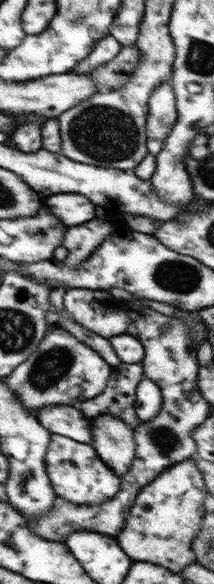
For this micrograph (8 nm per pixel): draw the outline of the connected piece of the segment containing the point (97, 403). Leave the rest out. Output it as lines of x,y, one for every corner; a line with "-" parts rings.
120,362
112,366
107,385
100,395
77,403
74,407
90,419
100,414
115,415
135,429
142,423
135,415
135,402
136,387
143,378
143,364

